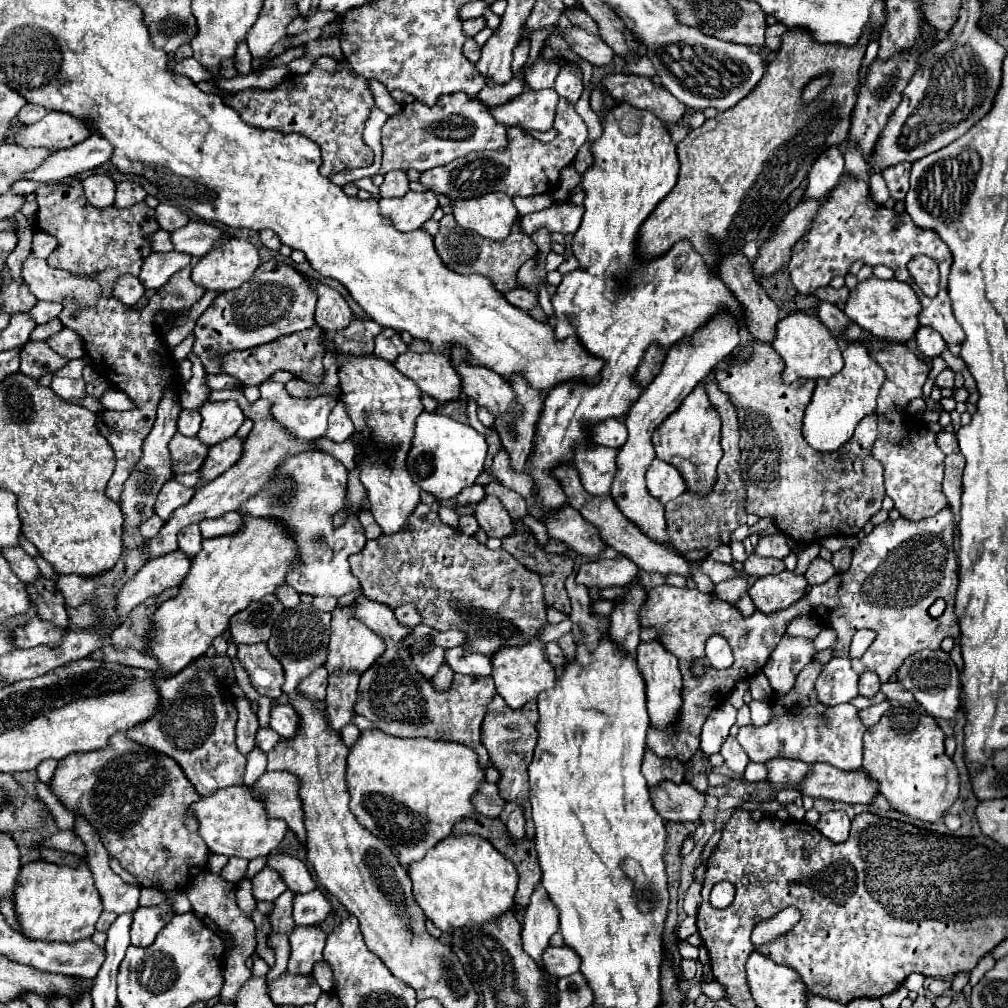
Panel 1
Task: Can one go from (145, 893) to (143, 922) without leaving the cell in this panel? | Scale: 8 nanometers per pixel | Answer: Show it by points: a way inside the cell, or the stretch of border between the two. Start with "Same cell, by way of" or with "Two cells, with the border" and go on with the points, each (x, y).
Two cells, with the border (139, 907), (158, 906), (158, 904), (162, 904), (162, 902), (166, 900), (166, 893)

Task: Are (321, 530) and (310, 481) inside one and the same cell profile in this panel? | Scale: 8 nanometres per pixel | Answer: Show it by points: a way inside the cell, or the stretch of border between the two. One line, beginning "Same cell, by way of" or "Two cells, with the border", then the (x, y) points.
Same cell, by way of (322, 494)

